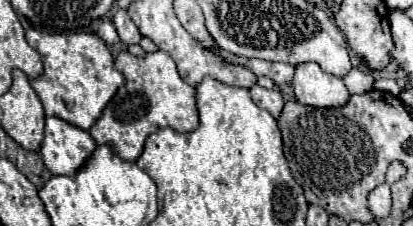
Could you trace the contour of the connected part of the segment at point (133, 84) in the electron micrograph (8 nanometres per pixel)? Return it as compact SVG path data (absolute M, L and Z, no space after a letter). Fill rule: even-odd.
M165 51L147 53L143 59L133 57L131 53L119 53L115 67L125 77L125 87L117 91L111 103L105 107L103 115L89 129L97 145L107 143L115 155L125 161L137 161L143 151L145 139L157 129L171 127L179 133L195 131L199 125L199 115L195 107L195 89L187 85L179 73L177 65Z

